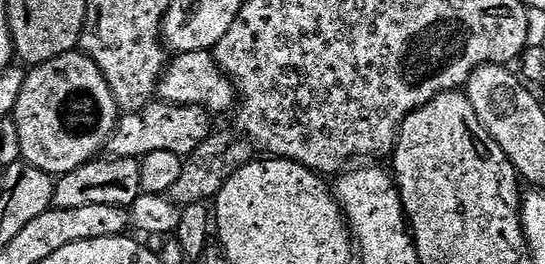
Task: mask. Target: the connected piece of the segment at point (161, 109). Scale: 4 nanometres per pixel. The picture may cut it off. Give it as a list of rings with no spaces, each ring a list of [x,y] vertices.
[[[154,99],[139,111],[126,113],[118,120],[107,142],[108,156],[140,159],[151,155],[151,151],[171,151],[184,159],[209,138],[209,120],[209,110],[199,105],[169,105],[166,101]]]

